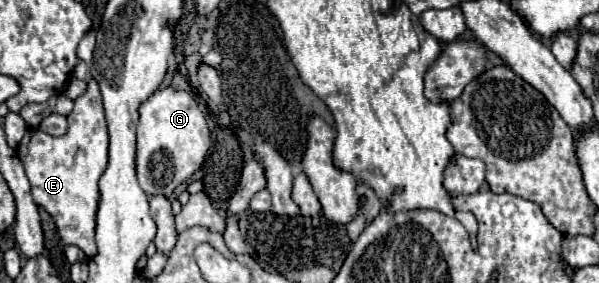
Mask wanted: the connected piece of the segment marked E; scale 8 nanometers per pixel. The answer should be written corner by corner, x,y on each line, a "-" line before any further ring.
88,79
88,89
74,101
74,109
68,115
66,135
52,137
42,129
28,129
16,153
32,185
34,203
44,207
54,219
60,239
68,245
80,247
92,257
96,251
94,225
100,195
98,179
108,165
108,129
98,83

